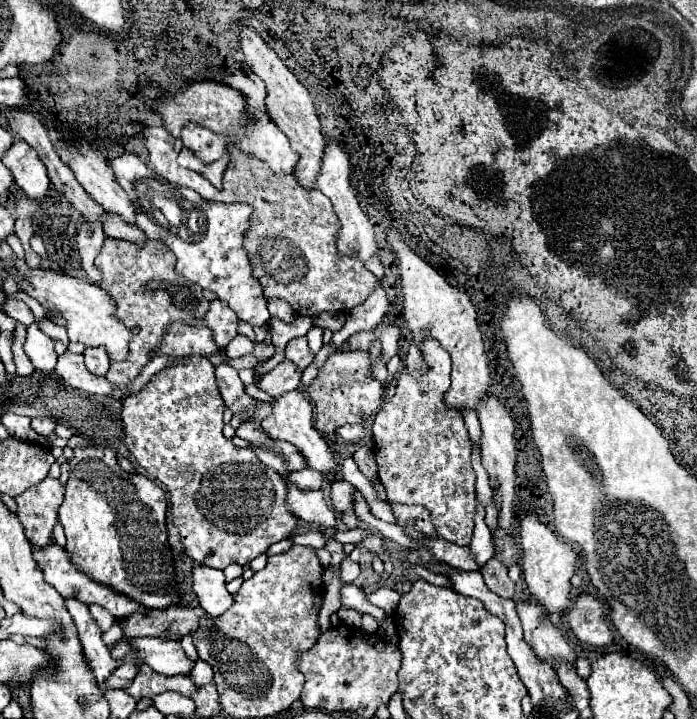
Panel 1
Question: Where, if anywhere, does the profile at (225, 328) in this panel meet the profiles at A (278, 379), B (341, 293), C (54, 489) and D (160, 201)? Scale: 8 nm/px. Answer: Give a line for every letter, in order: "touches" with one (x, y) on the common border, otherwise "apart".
A: apart
B: apart
C: apart
D: touches (229, 307)

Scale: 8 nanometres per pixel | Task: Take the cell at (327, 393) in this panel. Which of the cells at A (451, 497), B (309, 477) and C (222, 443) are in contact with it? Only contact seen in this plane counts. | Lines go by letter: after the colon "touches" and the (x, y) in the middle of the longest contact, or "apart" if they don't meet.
A: touches (380, 407)
B: apart
C: apart

